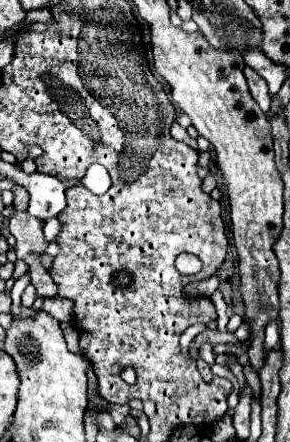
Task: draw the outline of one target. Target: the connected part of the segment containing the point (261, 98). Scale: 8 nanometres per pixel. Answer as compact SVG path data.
M246 67L244 73L246 73L246 81L248 81L248 87L250 87L250 93L252 93L254 101L260 105L262 111L270 111L272 97L270 97L270 93L268 93L266 81L264 81L256 71L252 71L250 67Z

